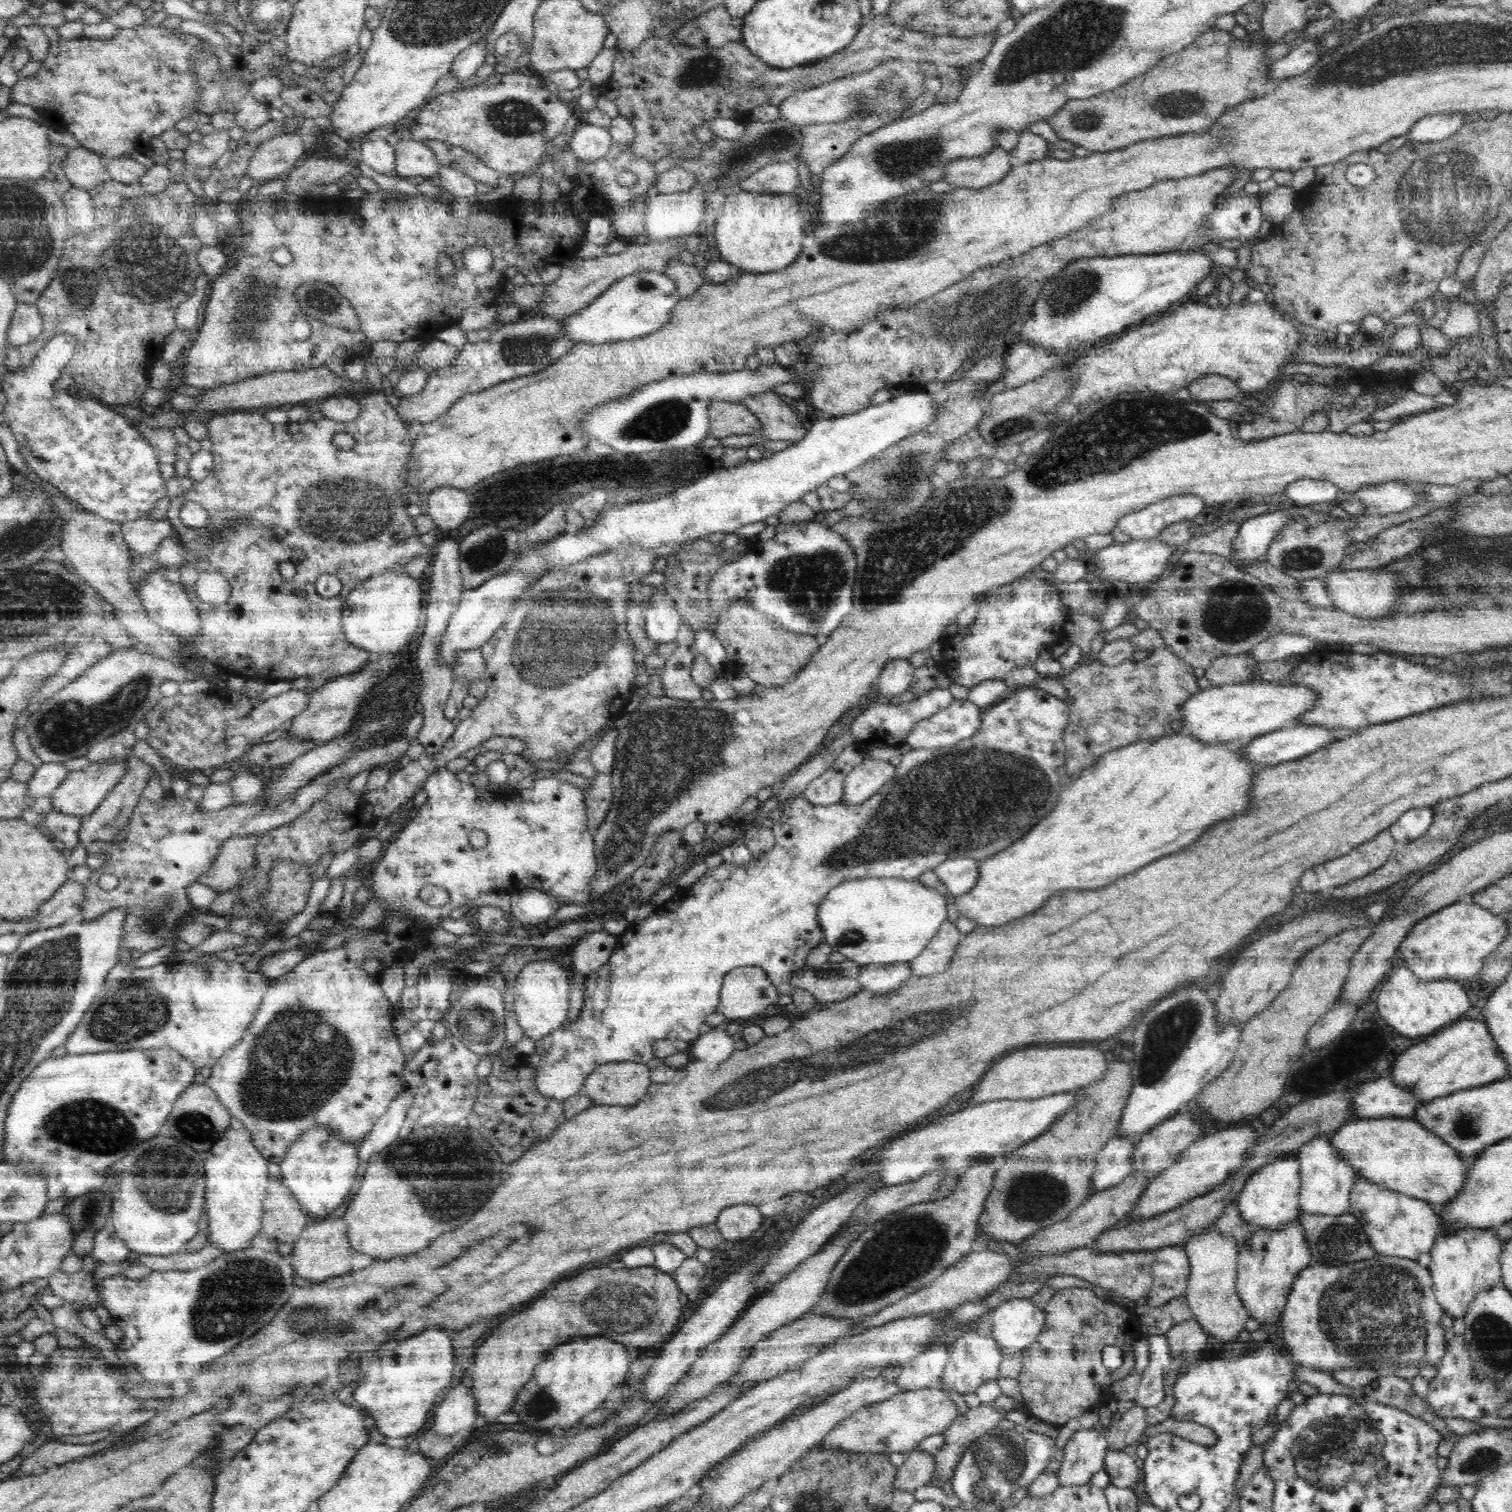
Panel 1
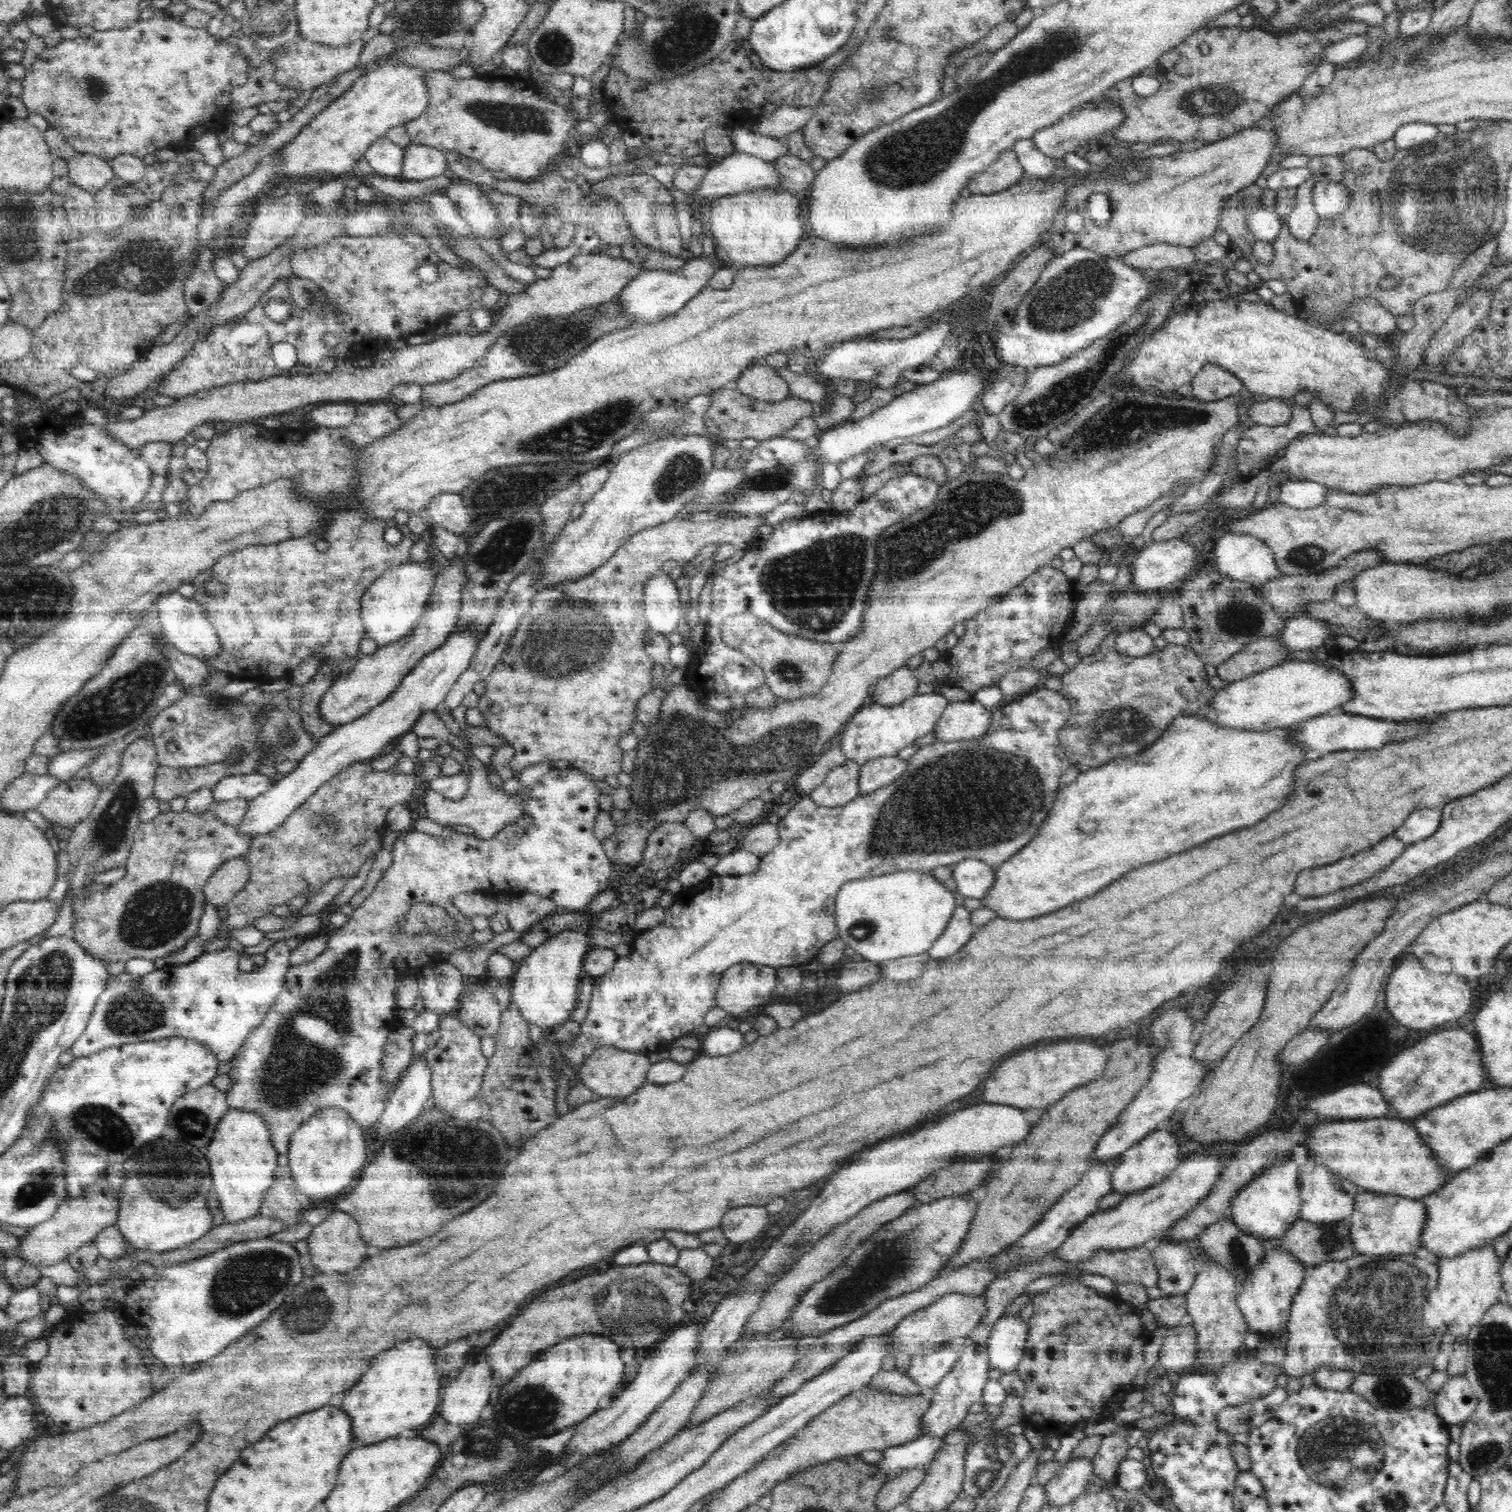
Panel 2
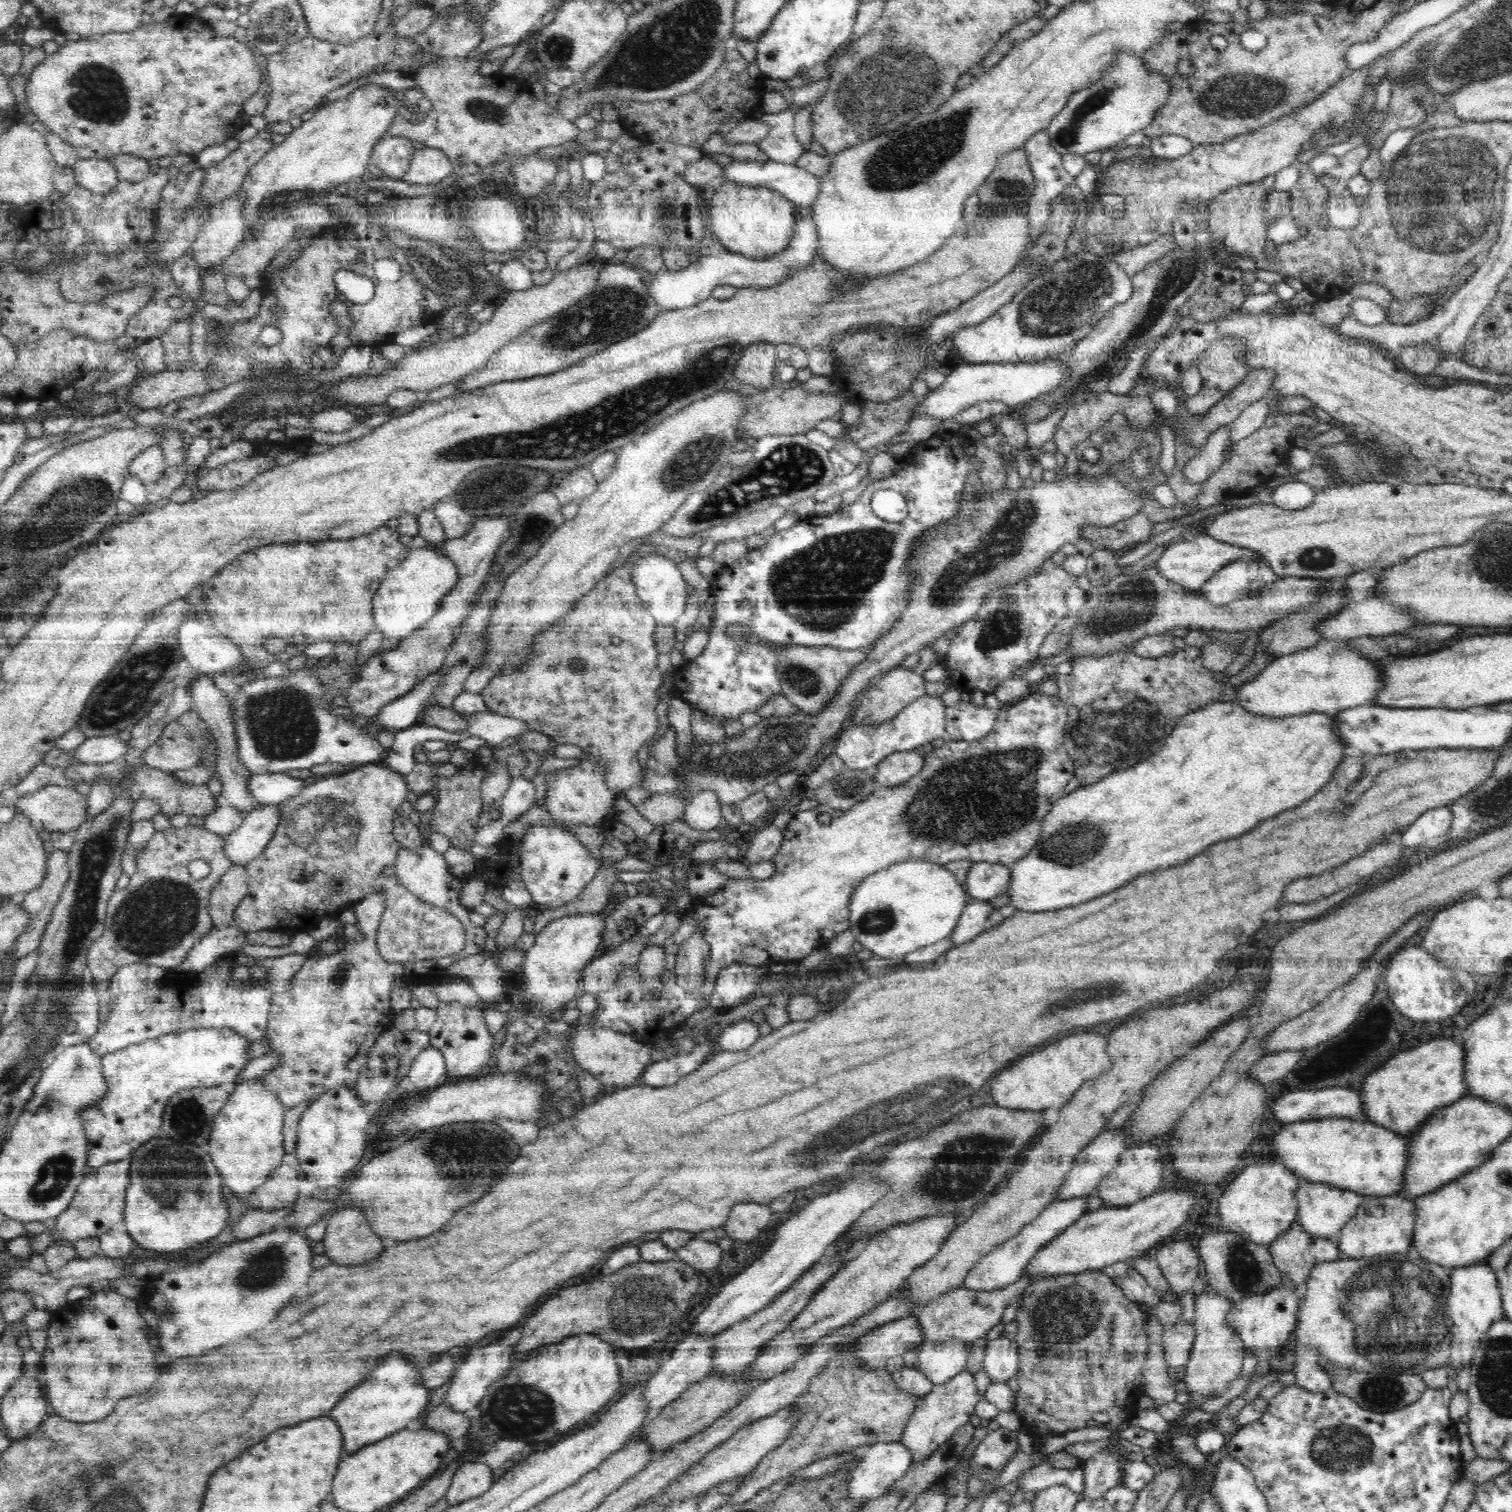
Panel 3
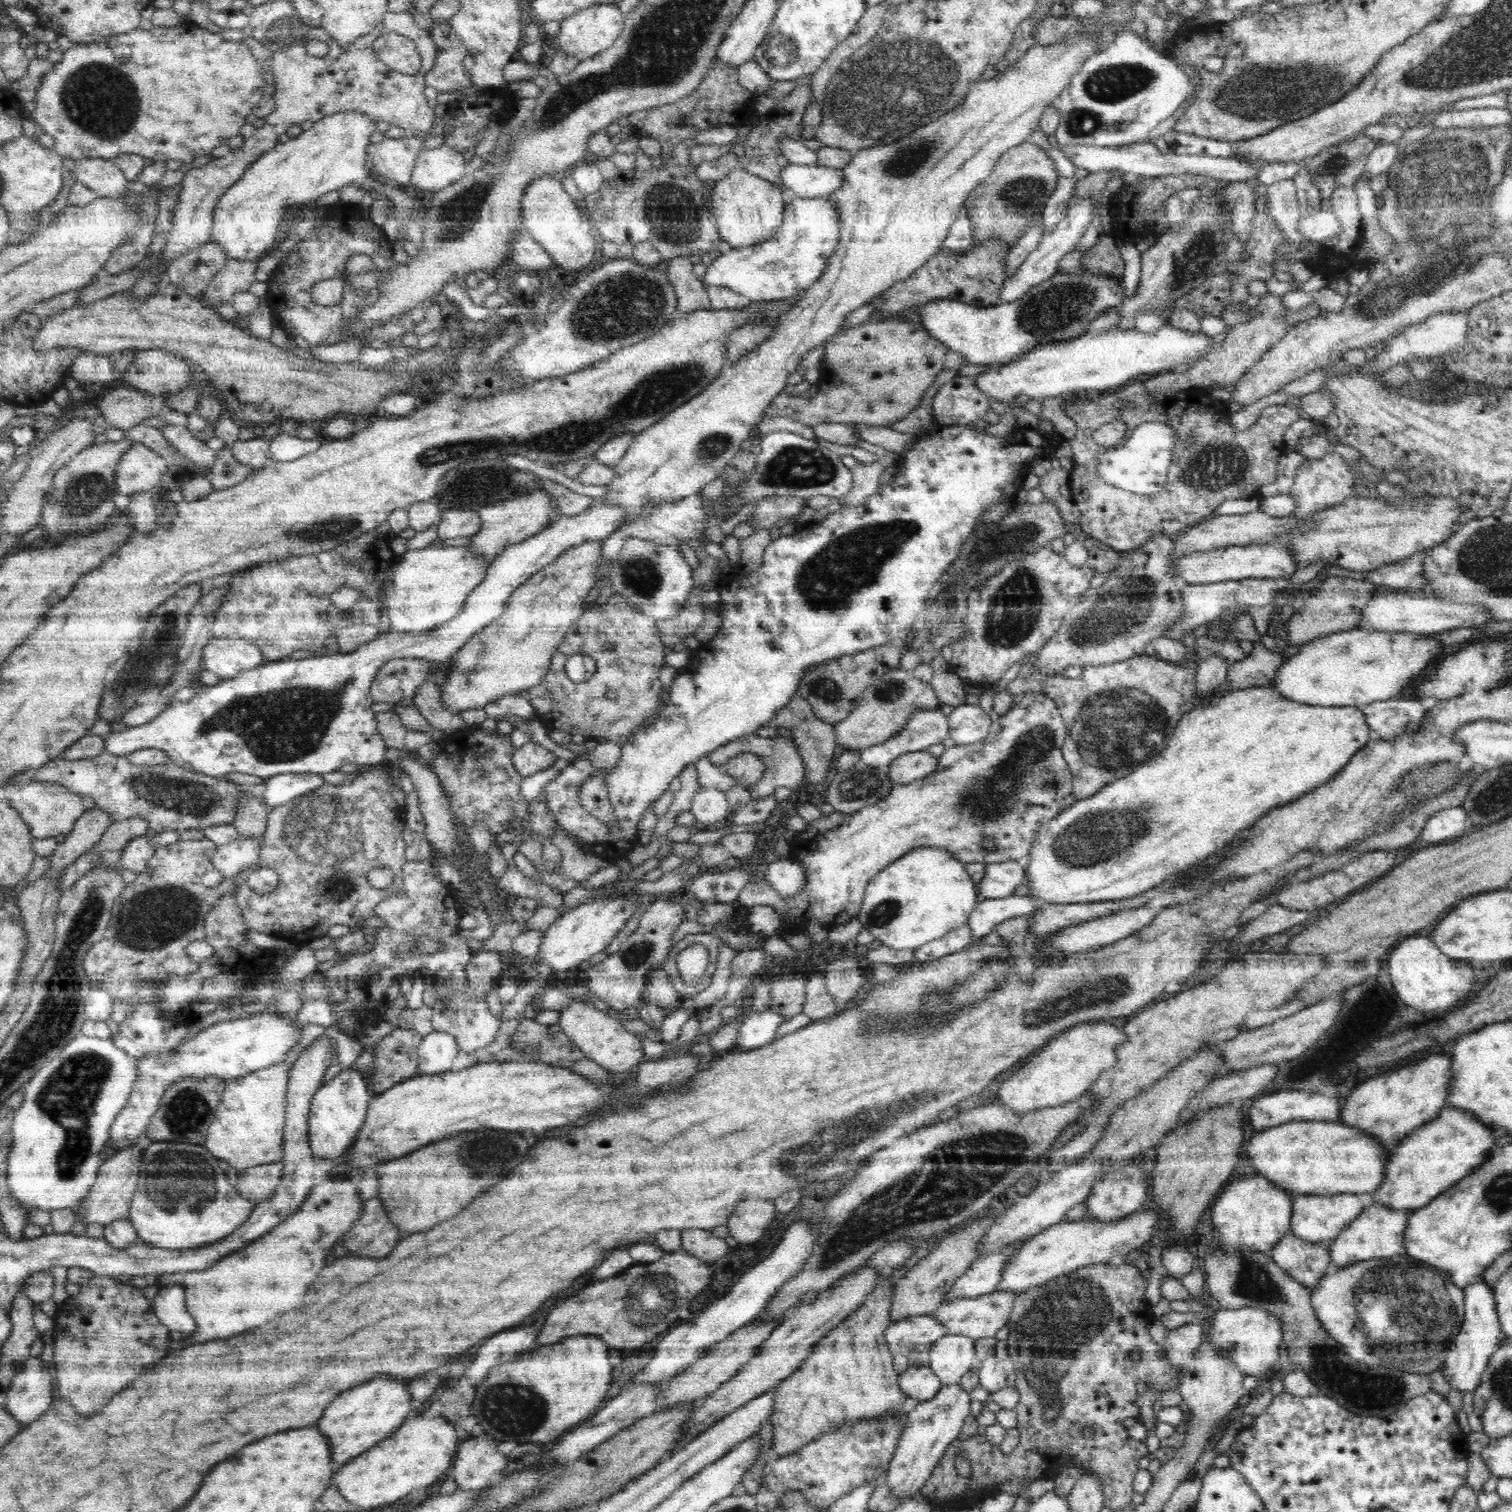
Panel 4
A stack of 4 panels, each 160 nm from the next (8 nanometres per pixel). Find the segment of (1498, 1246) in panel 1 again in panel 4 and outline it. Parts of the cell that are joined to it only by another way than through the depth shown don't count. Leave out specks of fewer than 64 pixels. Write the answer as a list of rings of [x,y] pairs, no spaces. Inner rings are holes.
[[[1482,1276],[1472,1279],[1463,1288],[1464,1299],[1464,1320],[1460,1330],[1455,1334],[1452,1348],[1448,1351],[1448,1358],[1444,1362],[1444,1378],[1450,1384],[1450,1388],[1464,1392],[1473,1391],[1477,1384],[1480,1384],[1480,1375],[1487,1367],[1492,1353],[1498,1348],[1499,1338],[1503,1336],[1502,1325],[1496,1311],[1494,1291]]]

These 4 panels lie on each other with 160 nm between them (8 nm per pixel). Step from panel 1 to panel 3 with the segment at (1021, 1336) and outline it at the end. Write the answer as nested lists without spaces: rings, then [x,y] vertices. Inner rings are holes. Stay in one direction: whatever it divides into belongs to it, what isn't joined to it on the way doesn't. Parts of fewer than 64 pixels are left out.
[[[1000,1335],[989,1340],[983,1353],[983,1370],[990,1375],[991,1382],[1004,1383],[1018,1372],[1018,1345],[1015,1335]]]

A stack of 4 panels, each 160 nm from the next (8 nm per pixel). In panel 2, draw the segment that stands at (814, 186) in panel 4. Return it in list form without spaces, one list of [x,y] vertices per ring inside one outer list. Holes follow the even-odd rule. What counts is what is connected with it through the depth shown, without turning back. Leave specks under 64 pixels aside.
[[[733,153],[725,157],[717,165],[708,168],[706,176],[704,176],[698,188],[688,193],[688,204],[691,206],[694,202],[700,202],[702,198],[714,200],[718,197],[751,191],[760,187],[776,186],[779,186],[779,176],[774,170],[772,162],[762,160],[759,156]]]

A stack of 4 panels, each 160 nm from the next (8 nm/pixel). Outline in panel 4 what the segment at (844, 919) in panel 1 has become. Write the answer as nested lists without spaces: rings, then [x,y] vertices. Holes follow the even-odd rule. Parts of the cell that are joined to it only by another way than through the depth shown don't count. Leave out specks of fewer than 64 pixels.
[[[914,848],[869,880],[857,919],[882,945],[894,950],[917,949],[964,926],[979,900],[977,883],[951,852]]]

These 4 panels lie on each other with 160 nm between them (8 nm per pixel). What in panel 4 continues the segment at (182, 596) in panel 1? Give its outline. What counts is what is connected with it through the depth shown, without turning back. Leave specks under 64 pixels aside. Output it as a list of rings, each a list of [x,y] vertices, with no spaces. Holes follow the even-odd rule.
[[[211,637],[202,649],[203,668],[223,679],[231,679],[242,671],[265,664],[258,646],[250,640]]]

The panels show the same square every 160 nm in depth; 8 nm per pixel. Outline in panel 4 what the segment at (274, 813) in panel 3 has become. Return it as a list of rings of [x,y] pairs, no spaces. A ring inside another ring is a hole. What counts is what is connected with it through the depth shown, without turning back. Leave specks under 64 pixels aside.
[[[238,837],[228,844],[217,845],[210,861],[212,870],[218,870],[224,877],[234,877],[246,870],[260,858],[262,837]]]

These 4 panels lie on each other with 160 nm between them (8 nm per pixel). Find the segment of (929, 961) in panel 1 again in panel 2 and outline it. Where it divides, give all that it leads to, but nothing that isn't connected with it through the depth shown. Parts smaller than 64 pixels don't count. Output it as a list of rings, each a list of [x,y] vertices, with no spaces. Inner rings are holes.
[[[961,903],[955,908],[944,932],[927,951],[930,959],[944,959],[958,952],[975,933],[976,927],[970,923],[970,910]]]

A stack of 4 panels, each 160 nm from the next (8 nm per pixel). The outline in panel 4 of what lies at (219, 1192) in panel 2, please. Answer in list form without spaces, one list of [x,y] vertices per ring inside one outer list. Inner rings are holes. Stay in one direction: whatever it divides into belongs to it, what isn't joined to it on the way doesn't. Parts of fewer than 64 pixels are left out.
[[[278,1063],[226,1082],[222,1103],[209,1126],[205,1147],[238,1172],[282,1160],[289,1068]]]

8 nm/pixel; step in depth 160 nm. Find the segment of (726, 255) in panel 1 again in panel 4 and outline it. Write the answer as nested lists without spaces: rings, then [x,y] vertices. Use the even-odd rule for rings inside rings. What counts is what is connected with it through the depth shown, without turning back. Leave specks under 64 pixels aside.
[[[743,167],[736,168],[728,176],[717,181],[710,197],[721,240],[728,242],[732,249],[754,246],[764,240],[770,240],[784,220],[784,208],[787,203],[782,198],[782,193],[778,185],[750,174]]]

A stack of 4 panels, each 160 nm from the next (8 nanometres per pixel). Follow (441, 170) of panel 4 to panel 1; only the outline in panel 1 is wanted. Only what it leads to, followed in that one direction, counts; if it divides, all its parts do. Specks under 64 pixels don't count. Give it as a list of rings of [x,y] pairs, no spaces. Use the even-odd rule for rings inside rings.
[[[405,137],[394,145],[394,149],[396,155],[395,175],[436,178],[440,164],[432,149],[426,147],[423,142]]]

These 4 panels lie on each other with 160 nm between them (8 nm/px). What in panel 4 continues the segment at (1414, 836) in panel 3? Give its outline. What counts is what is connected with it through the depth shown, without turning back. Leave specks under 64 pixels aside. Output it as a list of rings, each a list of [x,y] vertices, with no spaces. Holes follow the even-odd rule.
[[[1461,805],[1448,807],[1430,816],[1426,828],[1422,828],[1420,832],[1420,840],[1442,842],[1458,834],[1468,834],[1469,830],[1467,814]]]

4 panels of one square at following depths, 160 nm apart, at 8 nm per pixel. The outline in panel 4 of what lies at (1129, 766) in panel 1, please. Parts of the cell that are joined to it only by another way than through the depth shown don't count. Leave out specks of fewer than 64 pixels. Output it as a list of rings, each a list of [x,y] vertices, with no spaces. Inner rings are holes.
[[[1253,686],[1244,690],[1228,690],[1219,688],[1214,691],[1207,701],[1187,712],[1176,725],[1174,736],[1169,740],[1170,744],[1161,752],[1156,760],[1142,764],[1130,771],[1126,778],[1113,780],[1096,794],[1088,798],[1076,799],[1069,808],[1061,810],[1052,820],[1042,825],[1037,832],[1036,840],[1029,852],[1030,862],[1025,868],[1025,876],[1028,878],[1028,894],[1030,898],[1039,898],[1050,904],[1070,904],[1098,902],[1098,900],[1124,900],[1132,898],[1146,888],[1154,888],[1156,884],[1164,882],[1170,874],[1178,870],[1186,870],[1188,866],[1196,864],[1198,860],[1204,860],[1206,856],[1214,854],[1218,848],[1222,848],[1226,842],[1238,836],[1240,830],[1250,828],[1254,822],[1258,822],[1268,810],[1276,806],[1284,806],[1292,800],[1298,800],[1300,796],[1312,792],[1314,788],[1326,784],[1332,780],[1345,764],[1359,752],[1370,740],[1374,740],[1371,730],[1367,725],[1365,714],[1356,706],[1310,706],[1298,704],[1291,700],[1285,700],[1275,688],[1268,686]]]

